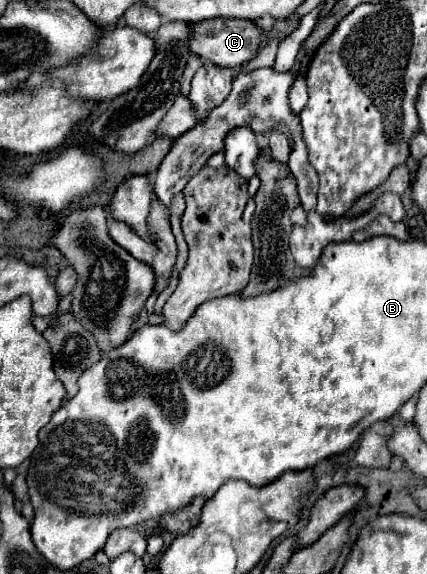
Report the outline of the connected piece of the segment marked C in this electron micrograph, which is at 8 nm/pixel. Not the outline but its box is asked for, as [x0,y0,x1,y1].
[188,20,262,68]

